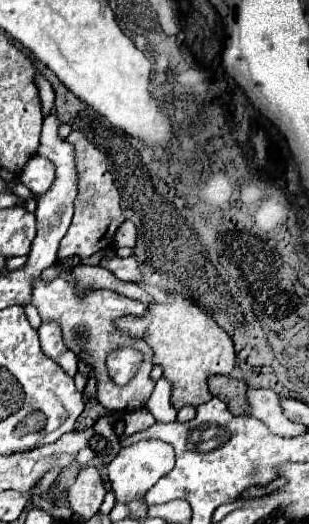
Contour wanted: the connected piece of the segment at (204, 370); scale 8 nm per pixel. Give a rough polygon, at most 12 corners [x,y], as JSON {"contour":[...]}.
{"contour":[[178,293],[116,327],[144,339],[176,409],[212,397],[236,351],[210,315]]}

